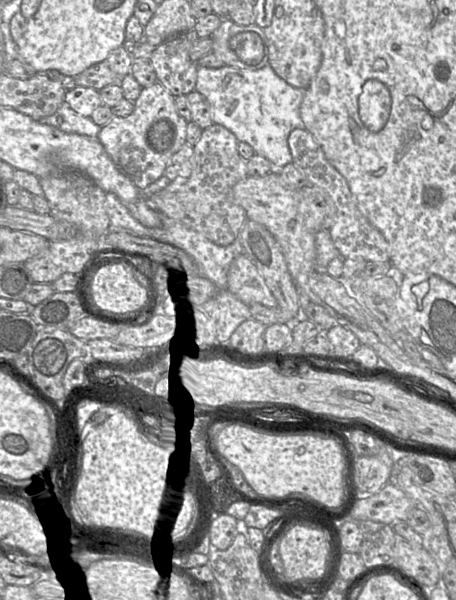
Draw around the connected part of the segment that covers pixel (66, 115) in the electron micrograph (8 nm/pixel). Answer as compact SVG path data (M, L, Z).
M65 102L53 115L43 118L41 122L67 133L77 133L89 137L97 137L101 130L101 127L95 124L91 117L80 115Z

